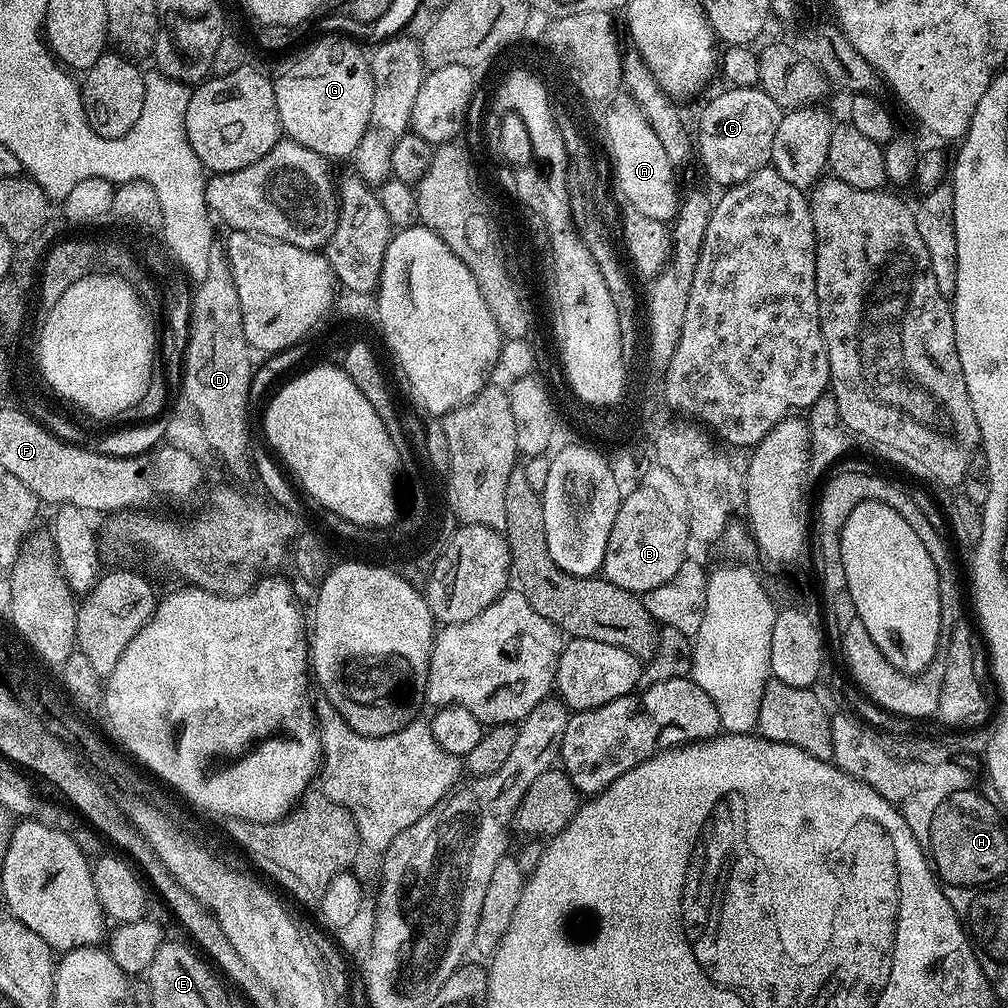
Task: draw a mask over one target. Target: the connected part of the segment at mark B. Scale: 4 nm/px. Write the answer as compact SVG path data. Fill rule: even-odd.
M639 486L623 497L617 518L610 529L602 569L603 579L633 594L646 594L674 578L678 566L689 559L690 537L686 522L670 510L662 495L643 491Z

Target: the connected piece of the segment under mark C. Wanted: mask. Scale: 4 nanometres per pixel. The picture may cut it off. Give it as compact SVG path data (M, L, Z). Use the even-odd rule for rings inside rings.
M757 86L754 88L723 89L704 108L700 116L700 142L698 138L698 156L700 154L708 176L719 186L741 184L758 170L769 167L774 146L774 134L782 109L770 94Z

